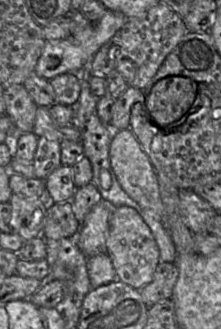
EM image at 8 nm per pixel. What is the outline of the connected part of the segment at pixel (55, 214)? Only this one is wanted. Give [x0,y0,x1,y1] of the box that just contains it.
[42,202,81,240]

